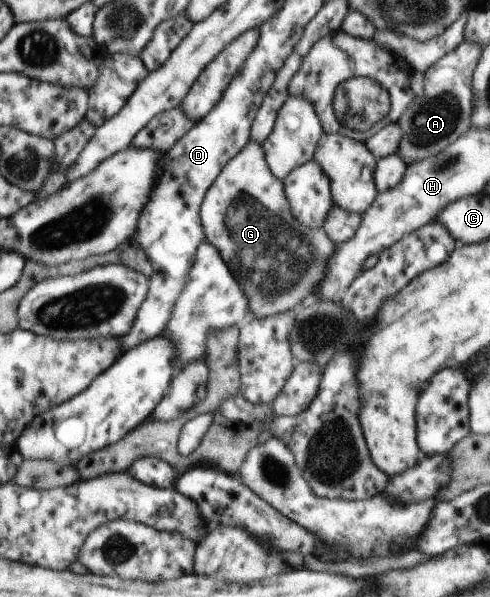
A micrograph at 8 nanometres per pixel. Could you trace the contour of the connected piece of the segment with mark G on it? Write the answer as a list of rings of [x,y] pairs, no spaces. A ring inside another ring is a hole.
[[[251,139],[241,149],[241,153],[237,153],[237,157],[229,161],[229,169],[225,169],[225,173],[221,173],[221,177],[216,179],[217,185],[213,185],[209,191],[202,209],[207,241],[220,251],[222,257],[225,255],[225,263],[231,267],[233,273],[237,273],[237,277],[241,277],[238,282],[250,299],[250,311],[255,313],[255,318],[289,312],[310,302],[315,297],[314,287],[324,274],[324,266],[337,246],[328,239],[322,227],[305,230],[292,217],[291,206],[288,199],[285,199],[283,183],[272,173],[263,145]]]

